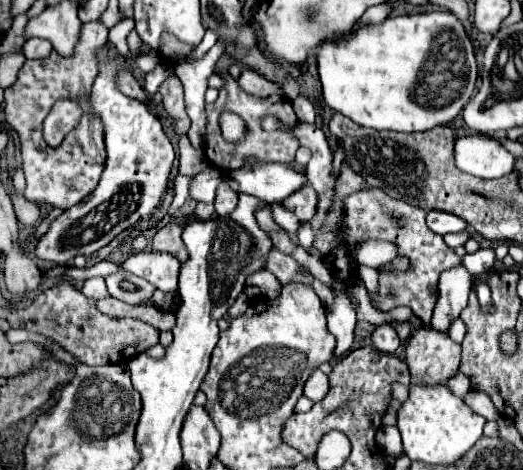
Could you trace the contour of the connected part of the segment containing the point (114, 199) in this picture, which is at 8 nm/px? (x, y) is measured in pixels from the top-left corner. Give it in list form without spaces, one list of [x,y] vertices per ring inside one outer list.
[[[101,46],[97,50],[97,68],[99,74],[95,78],[93,84],[93,92],[89,96],[89,104],[93,108],[95,114],[99,114],[99,118],[105,124],[105,144],[107,144],[107,164],[105,170],[101,174],[101,180],[97,184],[97,188],[83,198],[77,206],[65,210],[49,228],[49,232],[39,240],[35,254],[41,260],[49,260],[49,262],[69,262],[73,260],[77,254],[89,256],[93,252],[97,252],[99,248],[103,248],[105,244],[109,244],[117,234],[121,234],[123,230],[135,226],[143,216],[151,216],[157,208],[159,202],[165,194],[167,188],[167,180],[169,180],[169,172],[175,160],[175,150],[169,142],[169,138],[163,132],[161,122],[153,116],[153,112],[149,112],[149,108],[145,108],[145,104],[125,96],[119,88],[117,88],[117,74],[119,72],[133,72],[133,60],[121,56],[117,50],[111,50],[107,46]]]

